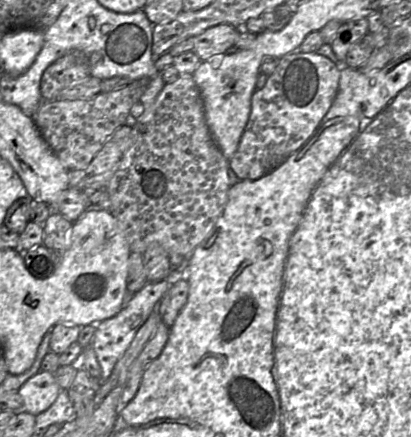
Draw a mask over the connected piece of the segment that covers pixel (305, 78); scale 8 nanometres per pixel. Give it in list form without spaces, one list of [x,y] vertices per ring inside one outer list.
[[[293,52],[280,58],[264,87],[254,92],[246,128],[229,167],[240,180],[257,180],[276,168],[312,136],[338,89],[342,65],[317,53]]]

